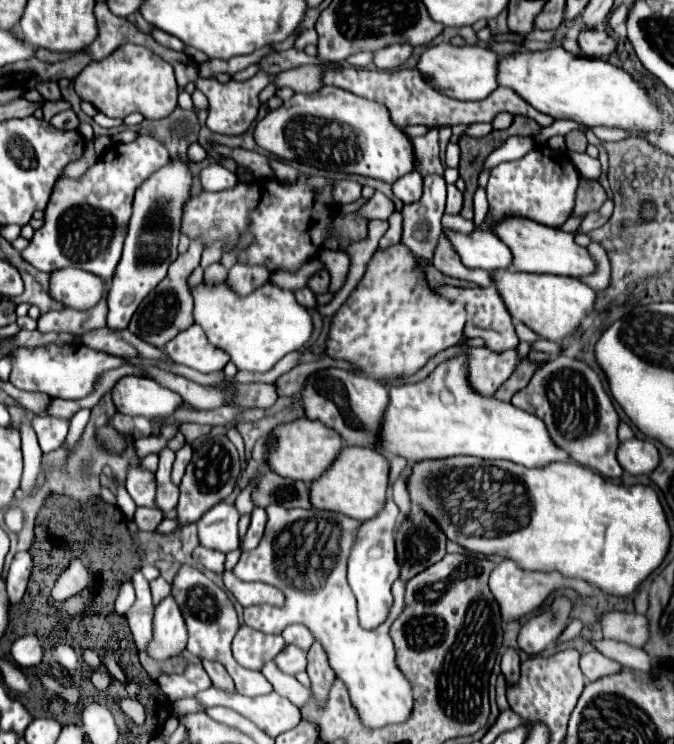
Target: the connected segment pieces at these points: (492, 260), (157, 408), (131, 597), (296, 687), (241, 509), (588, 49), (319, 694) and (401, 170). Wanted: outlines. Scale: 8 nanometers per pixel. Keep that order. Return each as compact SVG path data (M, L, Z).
M444 228L444 236L468 268L482 268L490 272L496 268L512 268L512 254L508 246L492 232L482 232L476 228L470 234L462 234Z
M124 376L112 386L112 402L120 414L158 420L170 416L182 398L150 378Z
M130 580L122 582L120 588L118 588L118 596L116 596L116 602L114 602L114 610L120 615L126 614L126 610L134 604L136 599L134 586Z
M268 662L268 664L262 668L262 674L264 674L266 680L274 686L274 690L276 690L280 696L288 698L294 706L302 708L302 704L306 704L306 700L310 700L310 688L302 686L294 676L288 676L288 674L278 672L278 668L276 668L272 662Z
M248 486L246 490L242 490L240 494L238 494L238 498L236 498L236 510L238 510L238 514L240 516L244 516L244 514L250 514L252 510L254 510L254 504L252 504L252 496L250 496L250 492L252 492L252 488L254 486Z
M606 30L580 32L578 44L586 58L608 58L618 48L618 42Z
M314 642L314 646L308 652L308 676L312 680L312 692L314 692L314 700L318 700L318 704L326 704L326 696L336 680L334 670L328 664L326 652L324 648Z
M334 86L314 94L294 94L280 108L270 110L258 120L254 140L280 160L296 160L318 170L358 174L388 184L416 170L414 146L404 130L394 126L386 108Z

